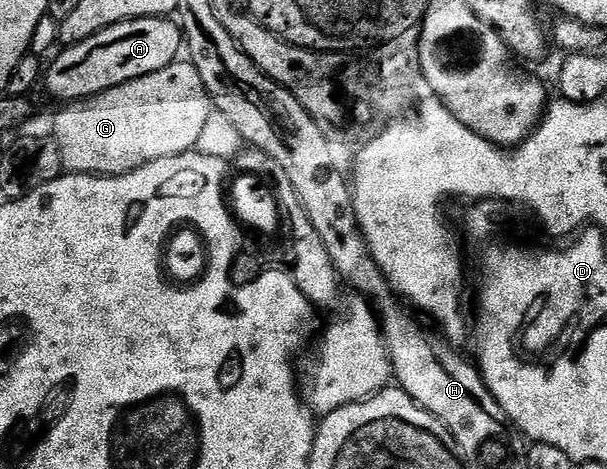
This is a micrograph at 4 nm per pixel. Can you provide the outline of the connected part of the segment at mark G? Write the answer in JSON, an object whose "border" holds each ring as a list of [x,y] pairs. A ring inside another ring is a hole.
{"border":[[[176,61],[157,73],[137,77],[125,85],[117,85],[92,99],[72,102],[55,119],[53,138],[61,149],[64,168],[80,175],[128,175],[153,161],[194,152],[213,104],[207,96],[201,73],[189,61]]]}

